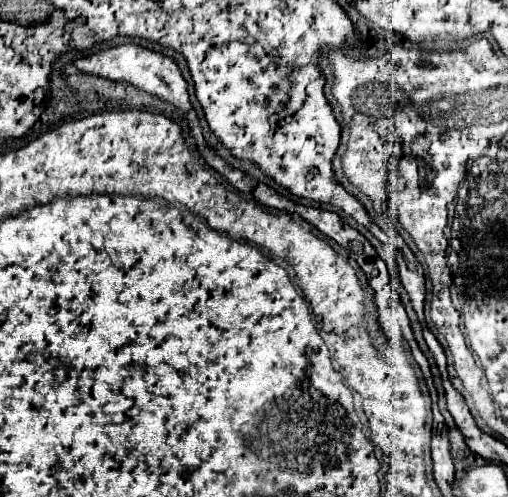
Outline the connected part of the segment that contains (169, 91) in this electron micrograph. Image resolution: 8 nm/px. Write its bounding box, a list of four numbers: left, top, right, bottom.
[74,43,192,107]

